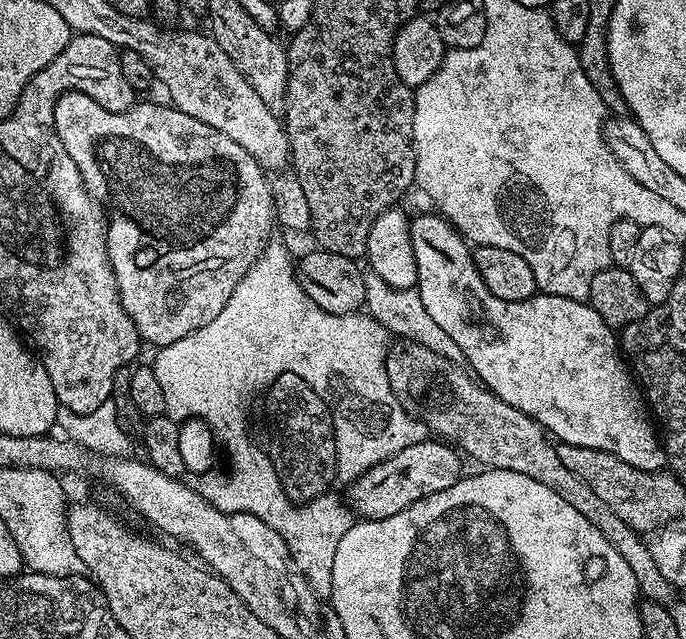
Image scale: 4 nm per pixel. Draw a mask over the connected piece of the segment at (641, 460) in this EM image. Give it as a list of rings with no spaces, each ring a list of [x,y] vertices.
[[[431,215],[420,216],[417,220],[415,217],[410,224],[416,288],[430,317],[442,326],[446,334],[450,334],[462,350],[475,379],[502,398],[502,402],[538,421],[559,443],[606,450],[622,458],[622,462],[630,462],[630,466],[638,470],[661,471],[666,464],[661,437],[652,429],[653,421],[642,403],[637,381],[622,355],[617,333],[609,324],[602,322],[602,314],[582,300],[537,294],[522,302],[506,302],[490,294],[490,290],[486,290],[486,282],[482,282],[482,274],[478,274],[474,266],[469,241],[443,216]]]

